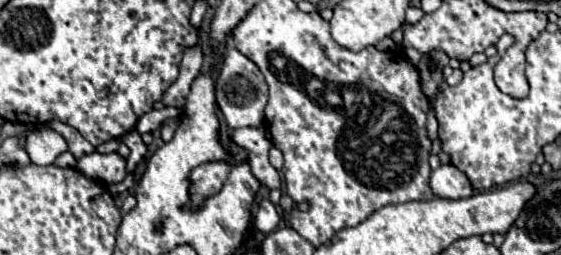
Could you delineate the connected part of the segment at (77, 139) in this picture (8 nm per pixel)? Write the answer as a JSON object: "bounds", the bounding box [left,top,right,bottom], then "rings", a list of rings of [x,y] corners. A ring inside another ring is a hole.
{"bounds":[48,121,94,159],"rings":[[[50,121],[48,127],[52,127],[54,131],[58,131],[58,133],[66,139],[70,153],[72,153],[76,159],[82,157],[82,155],[94,153],[94,147],[92,147],[74,127],[70,127],[70,125],[66,125],[66,123],[60,123],[60,121]]]}

